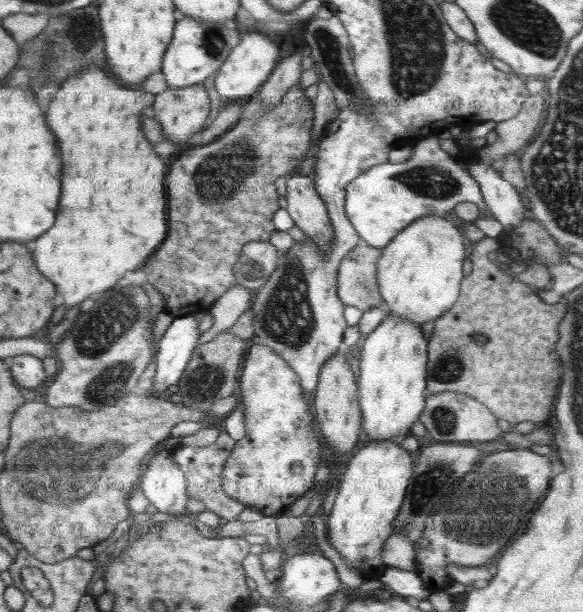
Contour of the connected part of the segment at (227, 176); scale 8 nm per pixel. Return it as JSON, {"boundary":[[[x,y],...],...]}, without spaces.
{"boundary":[[[299,83],[292,86],[286,94],[280,99],[280,104],[276,105],[274,109],[270,111],[264,111],[259,109],[256,113],[252,114],[250,118],[240,118],[239,121],[226,131],[221,134],[214,142],[205,145],[191,146],[186,151],[182,151],[175,155],[174,164],[170,168],[168,178],[166,178],[166,192],[168,192],[168,232],[170,232],[170,242],[168,242],[168,232],[166,232],[166,240],[160,244],[158,252],[150,256],[148,264],[144,266],[144,274],[148,278],[148,284],[152,284],[160,296],[164,298],[164,308],[168,314],[173,317],[182,317],[185,315],[193,315],[194,313],[204,313],[210,310],[211,306],[224,294],[228,292],[232,286],[236,286],[238,281],[234,277],[233,266],[236,264],[236,260],[242,252],[242,246],[254,241],[266,242],[270,236],[276,231],[273,224],[274,213],[279,209],[278,205],[278,193],[276,193],[276,186],[274,182],[278,178],[288,177],[292,172],[300,169],[300,164],[304,162],[306,153],[310,148],[311,144],[311,128],[312,122],[314,121],[313,111],[313,99],[307,98],[305,89],[300,86]]]}

